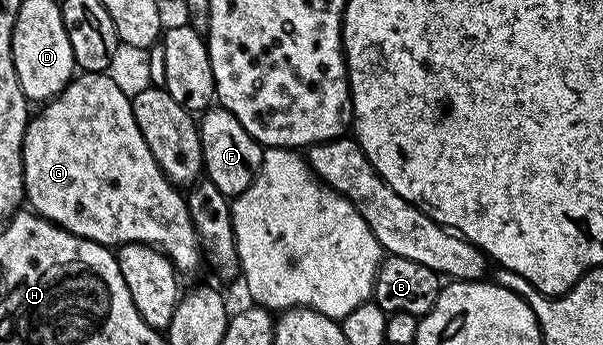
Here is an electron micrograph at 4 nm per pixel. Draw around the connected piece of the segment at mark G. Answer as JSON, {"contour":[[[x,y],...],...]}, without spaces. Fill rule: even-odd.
{"contour":[[[79,72],[71,80],[69,85],[62,88],[62,92],[56,97],[51,97],[49,101],[41,106],[42,109],[33,114],[30,119],[30,126],[24,135],[24,187],[26,188],[26,201],[29,208],[37,213],[39,217],[48,219],[53,225],[58,225],[61,229],[83,237],[89,241],[95,241],[107,247],[117,247],[120,245],[131,245],[140,243],[141,245],[151,245],[153,249],[159,249],[163,255],[174,264],[175,270],[179,274],[185,275],[200,265],[200,250],[198,247],[198,236],[194,230],[194,224],[190,218],[190,212],[186,206],[186,199],[183,190],[174,185],[163,173],[156,159],[149,150],[148,143],[136,123],[136,115],[133,114],[131,98],[126,97],[120,91],[116,83],[110,77],[109,72],[104,73],[84,73]]]}

